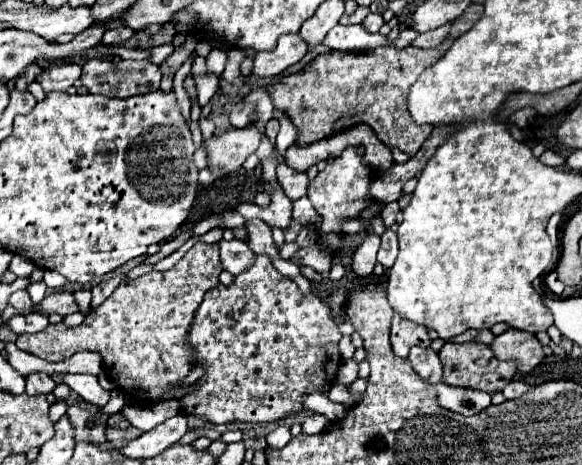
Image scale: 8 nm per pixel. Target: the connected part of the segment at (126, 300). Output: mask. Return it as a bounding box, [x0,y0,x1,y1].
[17,242,221,404]

